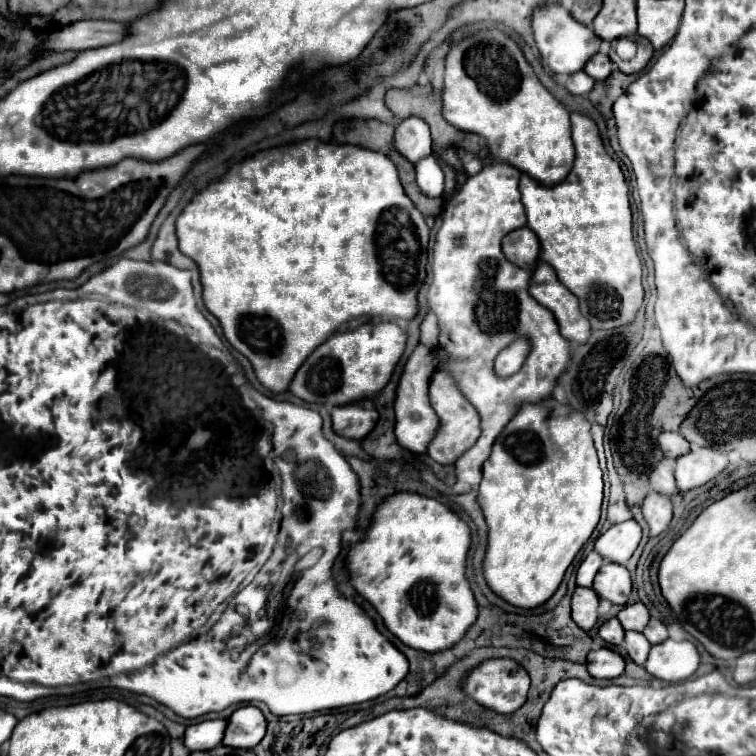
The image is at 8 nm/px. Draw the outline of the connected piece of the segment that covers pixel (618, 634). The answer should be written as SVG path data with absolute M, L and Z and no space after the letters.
M608 619L600 627L600 637L610 645L620 645L624 641L624 629L620 627L620 621L618 619Z

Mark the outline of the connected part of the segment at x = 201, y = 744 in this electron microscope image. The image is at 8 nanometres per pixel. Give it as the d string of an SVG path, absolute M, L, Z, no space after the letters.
M222 719L188 725L186 733L184 733L184 745L190 751L208 751L208 749L220 745L224 727L226 727L226 721L222 721Z

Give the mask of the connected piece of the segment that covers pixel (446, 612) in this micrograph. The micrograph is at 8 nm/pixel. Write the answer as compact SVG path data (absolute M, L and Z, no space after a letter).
M394 493L374 509L366 537L350 547L346 557L348 581L378 611L386 629L404 645L440 653L452 649L478 617L478 603L466 579L468 549L470 529L448 505L418 493Z

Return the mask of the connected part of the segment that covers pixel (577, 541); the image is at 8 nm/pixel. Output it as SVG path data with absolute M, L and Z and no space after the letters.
M554 397L538 403L522 403L496 437L492 453L484 463L484 477L478 489L478 503L488 523L484 579L490 589L508 603L524 609L548 601L558 589L564 571L598 525L602 487L602 469L588 419L570 405L558 403Z

